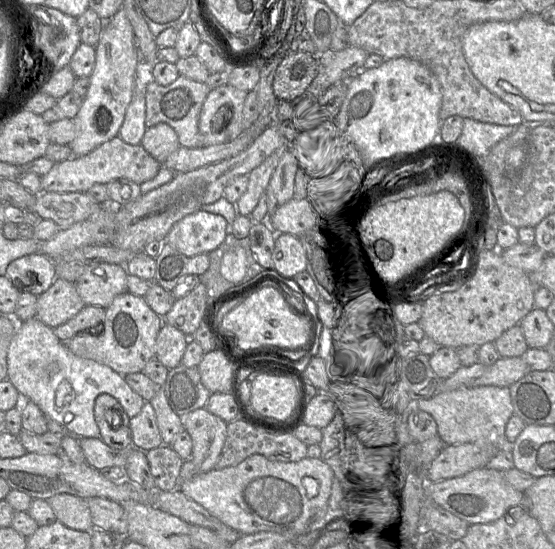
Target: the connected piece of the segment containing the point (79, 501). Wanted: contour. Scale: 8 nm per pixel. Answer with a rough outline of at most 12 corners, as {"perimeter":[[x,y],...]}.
{"perimeter":[[62,493],[47,501],[57,521],[94,529],[86,499]]}

